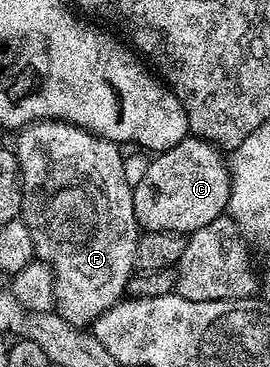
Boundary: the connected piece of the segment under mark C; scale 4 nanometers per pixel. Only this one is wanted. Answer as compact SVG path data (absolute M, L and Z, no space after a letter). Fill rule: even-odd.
M191 135L174 147L157 152L148 162L146 175L132 186L134 205L144 225L186 229L189 233L225 216L231 194L232 174L225 154L209 141Z

